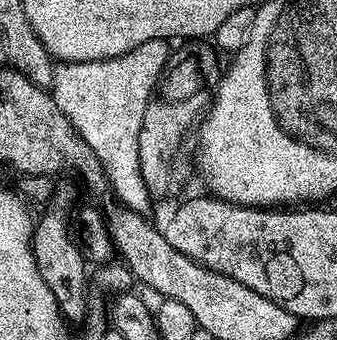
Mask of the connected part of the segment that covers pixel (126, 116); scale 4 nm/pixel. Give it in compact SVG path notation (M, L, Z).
M150 39L113 59L93 62L60 61L53 69L49 87L58 109L78 130L79 136L97 155L108 187L122 207L148 217L153 198L145 186L140 166L140 132L148 100L171 58L170 43Z

